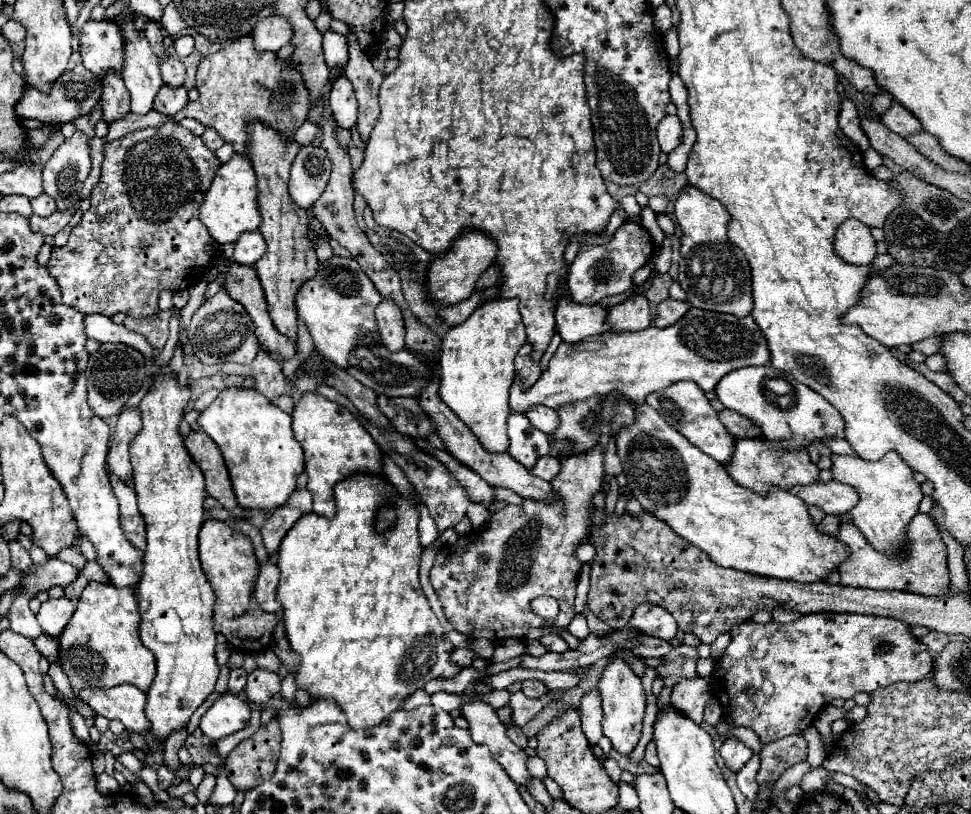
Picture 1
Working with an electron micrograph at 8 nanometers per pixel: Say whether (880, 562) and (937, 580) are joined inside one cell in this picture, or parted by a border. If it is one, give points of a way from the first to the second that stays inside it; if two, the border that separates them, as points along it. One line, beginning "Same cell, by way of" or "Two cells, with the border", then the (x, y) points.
Same cell, by way of (921, 579)

